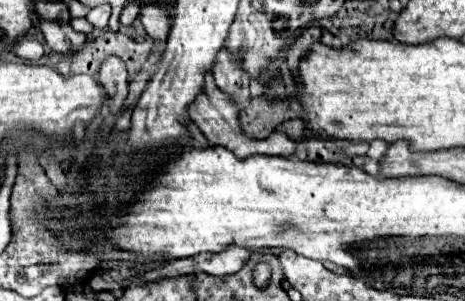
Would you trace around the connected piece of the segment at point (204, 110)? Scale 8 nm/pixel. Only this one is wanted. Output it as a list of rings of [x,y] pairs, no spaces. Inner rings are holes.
[[[207,72],[207,78],[205,78],[205,84],[203,84],[203,90],[199,92],[199,98],[195,98],[195,102],[189,106],[189,118],[199,126],[199,130],[205,134],[205,138],[209,140],[209,144],[213,146],[223,146],[227,150],[231,150],[237,158],[247,158],[247,156],[253,156],[253,154],[265,154],[265,156],[293,156],[295,154],[295,144],[287,138],[287,134],[283,132],[273,132],[269,138],[265,140],[253,140],[253,138],[247,138],[243,132],[241,132],[241,126],[239,126],[239,108],[235,102],[231,102],[231,98],[227,94],[223,94],[211,72]]]

